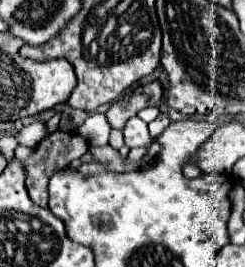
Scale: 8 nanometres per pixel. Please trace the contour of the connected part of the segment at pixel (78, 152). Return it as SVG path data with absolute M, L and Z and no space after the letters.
M57 130L41 143L23 161L25 187L33 203L47 207L47 183L53 171L67 167L73 159L79 159L89 149L89 143L79 133Z

